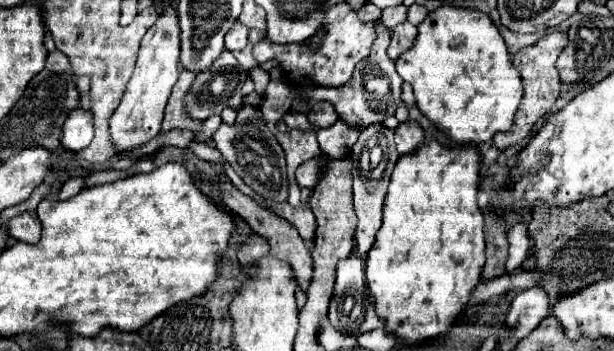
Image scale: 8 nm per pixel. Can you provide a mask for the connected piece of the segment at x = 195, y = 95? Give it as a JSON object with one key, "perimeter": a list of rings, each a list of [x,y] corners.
{"perimeter":[[[223,50],[223,54],[211,64],[211,78],[205,84],[199,82],[195,88],[189,88],[185,96],[187,114],[195,116],[195,120],[205,120],[211,114],[221,114],[227,106],[241,110],[241,86],[245,76],[247,74],[241,72],[235,56],[229,50]]]}

